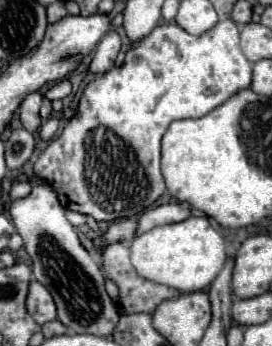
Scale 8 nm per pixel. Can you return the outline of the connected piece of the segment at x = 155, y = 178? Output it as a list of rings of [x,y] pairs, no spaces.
[[[233,19],[219,21],[201,37],[189,35],[177,23],[157,25],[137,47],[127,51],[125,63],[109,73],[93,79],[79,101],[75,117],[65,125],[63,133],[47,145],[35,163],[35,175],[45,179],[59,195],[61,205],[91,215],[95,221],[113,221],[121,217],[137,217],[151,207],[165,191],[159,169],[161,137],[175,119],[203,117],[217,105],[223,105],[235,93],[251,87],[251,63],[241,53],[239,31]]]

